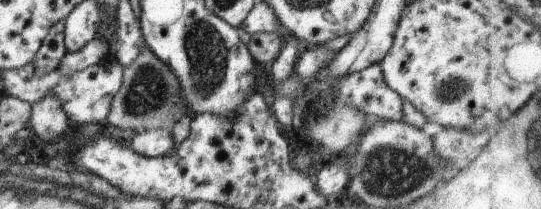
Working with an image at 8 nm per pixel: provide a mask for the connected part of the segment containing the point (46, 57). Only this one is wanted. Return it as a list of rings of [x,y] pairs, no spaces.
[[[64,21],[55,23],[48,32],[48,35],[41,41],[32,60],[34,76],[39,78],[49,74],[58,68],[59,61],[66,53],[64,48]]]

